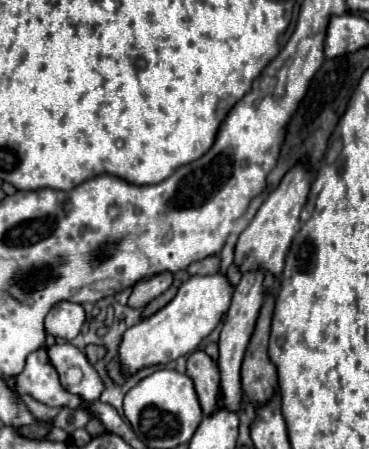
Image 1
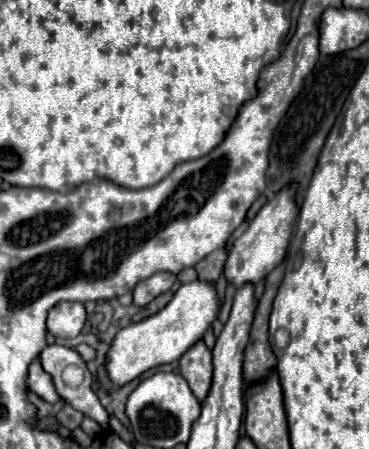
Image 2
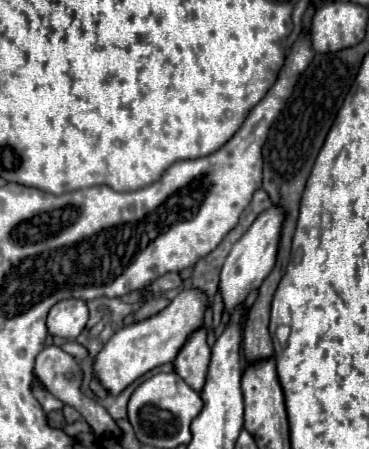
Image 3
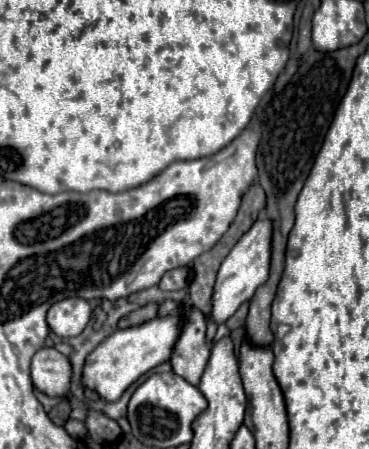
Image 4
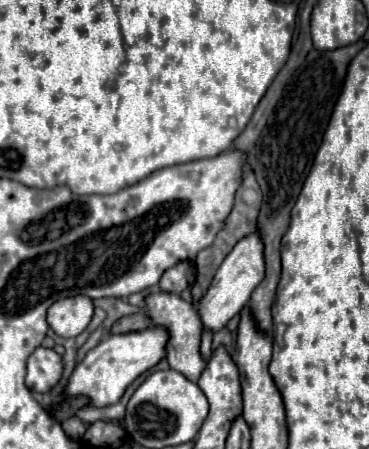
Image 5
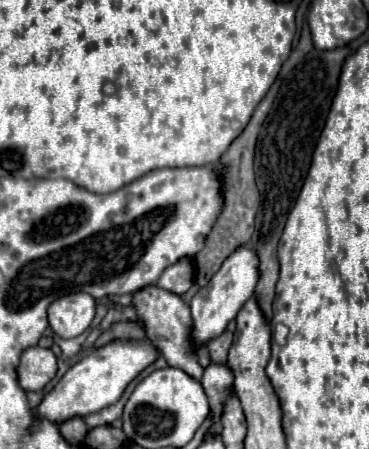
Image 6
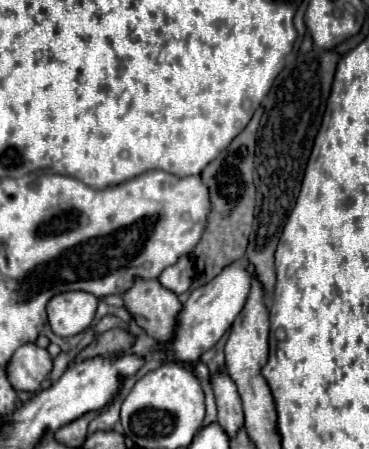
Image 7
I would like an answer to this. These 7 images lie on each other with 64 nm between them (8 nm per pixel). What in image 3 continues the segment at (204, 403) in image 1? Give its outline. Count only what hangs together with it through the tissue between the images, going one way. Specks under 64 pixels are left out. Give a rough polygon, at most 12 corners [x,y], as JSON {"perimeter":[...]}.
{"perimeter":[[200,328],[174,360],[178,376],[200,394],[210,364]]}

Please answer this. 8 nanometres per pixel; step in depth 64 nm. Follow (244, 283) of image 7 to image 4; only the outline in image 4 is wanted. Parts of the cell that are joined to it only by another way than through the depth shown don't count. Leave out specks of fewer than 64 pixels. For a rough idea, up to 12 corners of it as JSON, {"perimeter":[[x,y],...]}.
{"perimeter":[[256,220],[218,270],[210,320],[268,280],[272,220]]}

